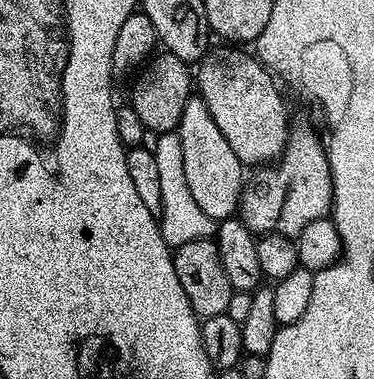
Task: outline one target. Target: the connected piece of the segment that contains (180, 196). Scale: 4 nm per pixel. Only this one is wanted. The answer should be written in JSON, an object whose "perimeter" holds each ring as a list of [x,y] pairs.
{"perimeter":[[[178,130],[156,134],[154,139],[153,150],[157,157],[159,184],[161,185],[161,213],[157,216],[161,237],[172,249],[181,245],[189,245],[189,241],[212,238],[216,234],[217,223],[197,206],[197,200],[189,189],[185,178],[185,156],[181,150],[181,137]]]}

